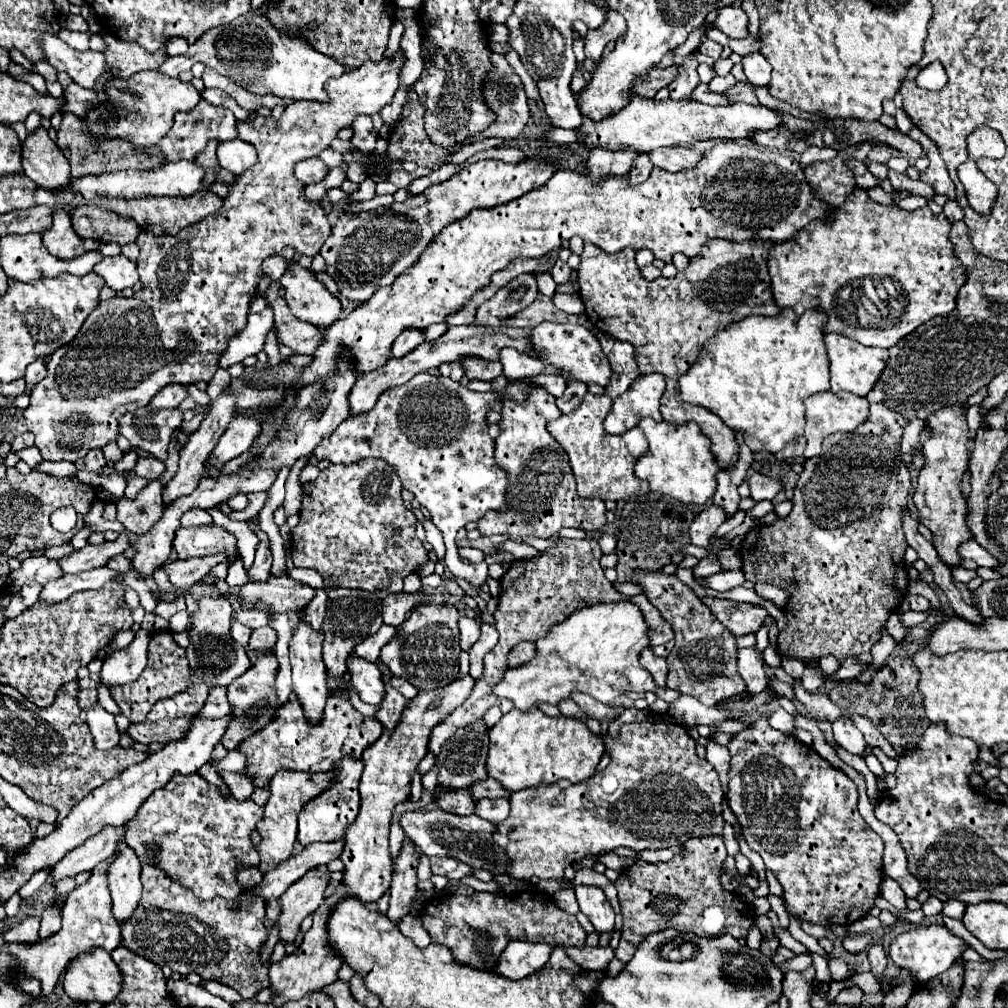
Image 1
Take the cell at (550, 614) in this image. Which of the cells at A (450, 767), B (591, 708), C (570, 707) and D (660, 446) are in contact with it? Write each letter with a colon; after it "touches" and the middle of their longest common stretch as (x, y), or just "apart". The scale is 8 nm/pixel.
A: touches (455, 732)
B: apart
C: apart
D: apart

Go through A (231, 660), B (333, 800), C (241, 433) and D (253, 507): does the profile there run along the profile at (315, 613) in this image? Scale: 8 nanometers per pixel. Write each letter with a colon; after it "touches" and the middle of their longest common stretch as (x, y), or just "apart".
A: apart
B: apart
C: apart
D: apart

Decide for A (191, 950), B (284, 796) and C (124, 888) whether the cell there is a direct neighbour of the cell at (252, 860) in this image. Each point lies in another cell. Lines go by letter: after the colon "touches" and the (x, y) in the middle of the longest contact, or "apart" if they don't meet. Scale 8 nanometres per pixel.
A: touches (186, 886)
B: touches (257, 854)
C: touches (133, 850)

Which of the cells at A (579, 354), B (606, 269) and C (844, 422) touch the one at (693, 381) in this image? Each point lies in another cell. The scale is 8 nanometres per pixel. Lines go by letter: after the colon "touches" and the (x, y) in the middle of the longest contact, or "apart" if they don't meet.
A: apart
B: touches (696, 359)
C: touches (805, 407)

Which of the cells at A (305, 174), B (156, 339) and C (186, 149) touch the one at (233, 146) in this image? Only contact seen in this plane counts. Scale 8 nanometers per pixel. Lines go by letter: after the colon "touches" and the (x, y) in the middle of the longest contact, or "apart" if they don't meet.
A: apart
B: touches (255, 152)
C: touches (229, 139)

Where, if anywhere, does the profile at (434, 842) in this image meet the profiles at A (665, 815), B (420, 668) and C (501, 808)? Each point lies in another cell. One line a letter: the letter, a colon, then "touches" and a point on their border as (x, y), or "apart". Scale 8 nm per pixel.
A: touches (501, 848)
B: apart
C: touches (486, 819)

